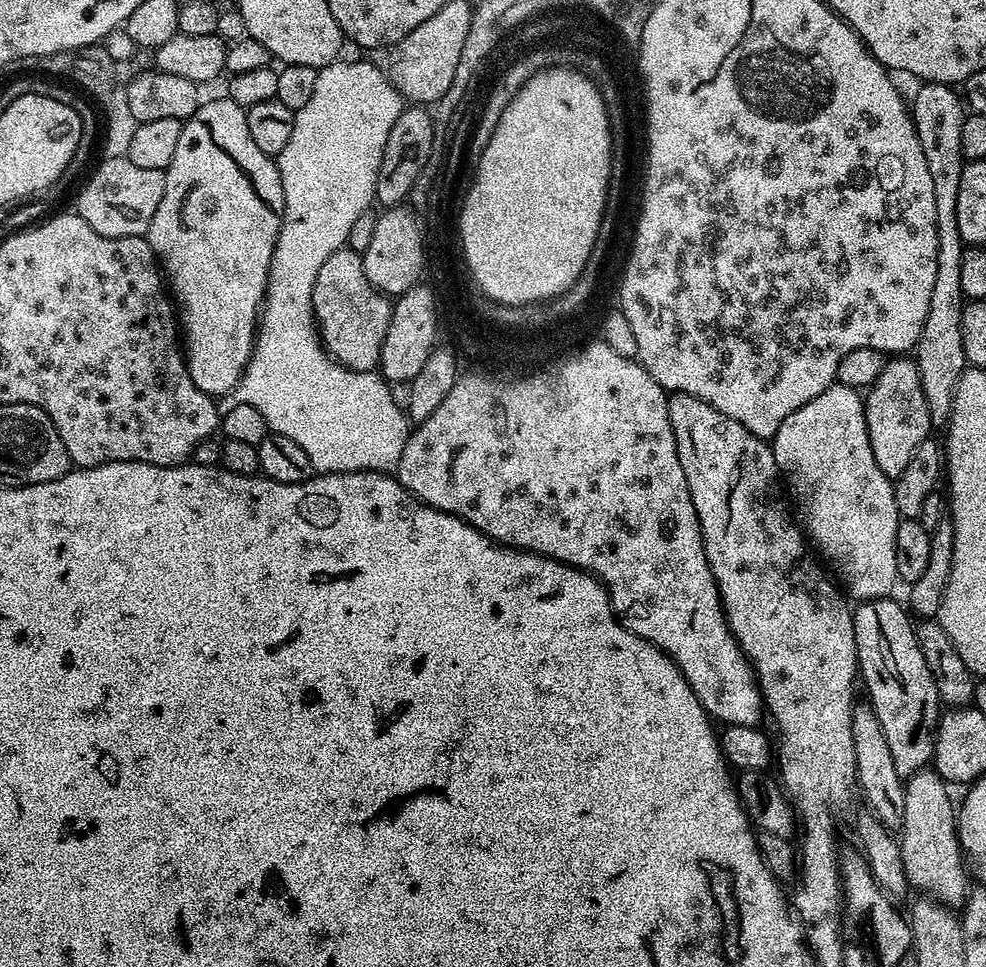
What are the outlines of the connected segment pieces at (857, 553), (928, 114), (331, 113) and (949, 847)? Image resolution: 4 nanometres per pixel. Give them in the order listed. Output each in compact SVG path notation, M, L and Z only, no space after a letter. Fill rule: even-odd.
M833 382L818 394L818 398L810 398L806 406L794 410L790 418L780 423L775 436L771 437L770 447L790 500L792 495L791 503L803 535L821 557L824 555L832 563L831 571L840 575L843 591L856 602L891 597L892 587L898 584L896 535L902 517L894 502L893 481L882 474L882 470L878 470L878 462L874 462L861 393L845 384Z
M924 82L919 87L916 97L910 100L910 111L922 154L926 154L926 167L930 169L930 178L934 181L938 274L934 278L934 290L930 293L930 314L926 314L926 326L922 326L914 359L922 378L922 394L926 394L926 406L933 425L944 426L952 413L952 399L960 376L966 371L962 344L962 318L966 305L962 290L962 254L966 245L958 234L956 217L958 182L962 182L962 170L966 163L962 154L962 122L966 104L961 93L951 84Z
M337 59L336 63L328 64L325 68L318 71L318 82L314 82L314 95L310 97L310 102L302 106L302 110L296 113L294 122L294 134L290 134L290 142L286 142L286 150L282 150L279 156L275 157L276 165L282 178L282 190L284 191L284 214L278 234L278 242L274 246L274 254L270 258L268 267L268 290L264 297L264 302L260 310L260 318L256 330L256 345L252 348L252 357L250 362L244 368L244 377L233 392L228 392L219 397L218 407L221 413L230 411L234 406L245 404L254 406L262 418L266 418L269 429L286 438L291 438L293 442L298 442L302 450L310 458L313 469L317 473L327 474L330 472L387 472L391 473L397 462L402 458L402 450L408 441L410 431L410 421L406 415L405 409L396 405L396 400L392 397L389 383L384 380L379 371L371 372L353 372L350 368L345 368L343 364L338 363L326 351L316 326L316 315L312 309L312 291L314 290L314 278L318 278L318 270L322 270L322 262L334 254L334 250L347 245L347 235L350 234L350 226L357 221L358 214L371 209L376 199L376 179L378 178L378 166L382 162L382 154L386 146L386 138L390 134L390 126L401 114L403 114L406 104L402 99L398 89L388 82L387 75L380 72L368 60L344 60Z
M935 770L907 777L904 785L904 821L898 830L906 878L913 889L945 906L963 905L970 883L964 877L966 856L957 836L957 805L952 805L949 785Z

